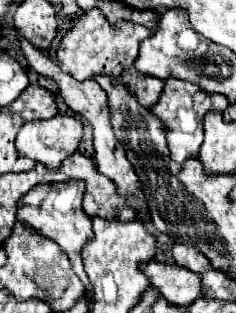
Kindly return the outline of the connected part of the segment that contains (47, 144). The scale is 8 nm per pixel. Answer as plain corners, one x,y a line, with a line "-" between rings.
56,116
50,120
26,122
16,136
16,150
20,156
46,164
60,166
64,158
76,152
82,138
82,122
72,116

